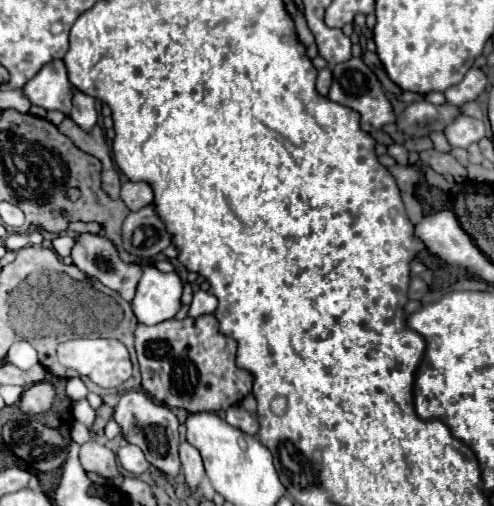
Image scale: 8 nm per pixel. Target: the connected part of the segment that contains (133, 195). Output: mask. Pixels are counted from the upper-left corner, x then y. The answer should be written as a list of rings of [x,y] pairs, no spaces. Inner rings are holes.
[[[124,181],[122,183],[120,197],[128,205],[130,211],[138,211],[138,209],[150,205],[152,199],[154,199],[152,189],[146,183],[132,183],[132,181]]]

